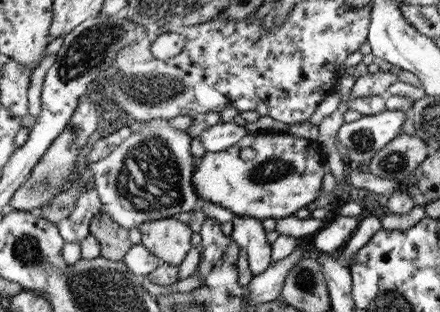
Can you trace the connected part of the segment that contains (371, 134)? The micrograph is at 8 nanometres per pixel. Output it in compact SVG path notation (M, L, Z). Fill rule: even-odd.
M385 110L340 124L336 132L337 142L345 150L350 165L361 167L366 164L377 149L401 133L404 115L409 115L409 112Z

